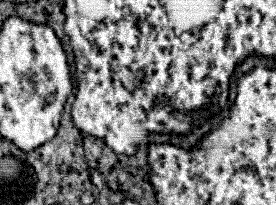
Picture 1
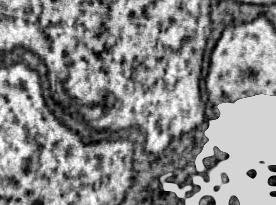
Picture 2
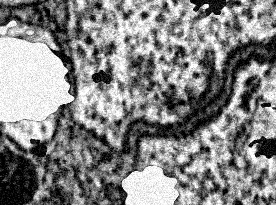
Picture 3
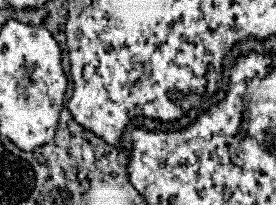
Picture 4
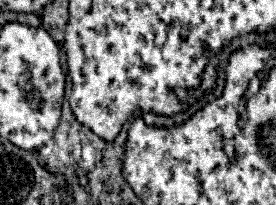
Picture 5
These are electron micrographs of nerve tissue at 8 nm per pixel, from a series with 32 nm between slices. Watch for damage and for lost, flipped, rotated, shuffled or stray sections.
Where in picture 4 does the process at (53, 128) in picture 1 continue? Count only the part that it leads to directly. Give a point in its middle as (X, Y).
(24, 87)

